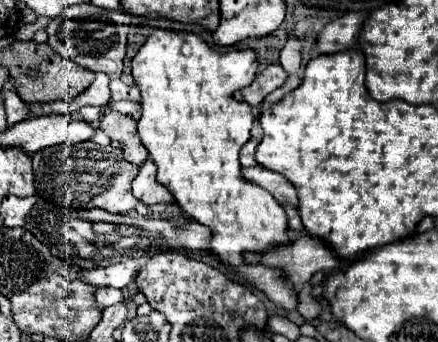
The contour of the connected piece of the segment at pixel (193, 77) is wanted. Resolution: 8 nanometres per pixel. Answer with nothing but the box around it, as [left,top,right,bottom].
[132,30,298,310]

